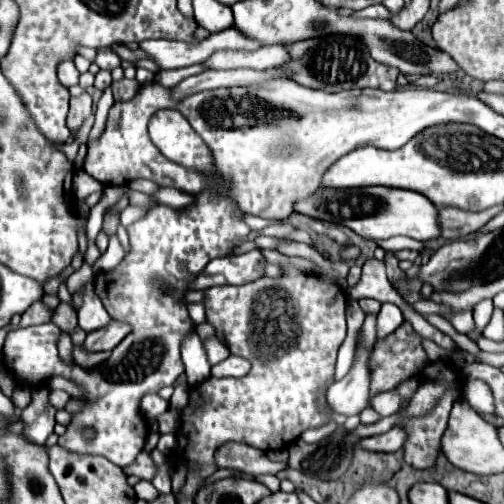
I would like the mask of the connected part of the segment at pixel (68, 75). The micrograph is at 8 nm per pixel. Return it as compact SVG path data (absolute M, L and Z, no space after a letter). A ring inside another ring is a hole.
M66 60L58 66L58 80L62 86L70 88L70 86L76 86L78 84L78 78L80 78L80 72L76 70L74 62L72 60Z

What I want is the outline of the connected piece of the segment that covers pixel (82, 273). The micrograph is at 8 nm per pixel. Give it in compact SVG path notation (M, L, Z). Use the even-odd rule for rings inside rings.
M82 266L80 270L76 270L76 272L66 280L68 292L74 294L74 292L78 290L78 286L84 284L84 282L88 282L88 280L92 280L92 268L90 268L90 266Z

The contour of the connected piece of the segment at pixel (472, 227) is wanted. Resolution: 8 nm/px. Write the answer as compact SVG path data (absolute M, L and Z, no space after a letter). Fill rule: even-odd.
M502 206L488 208L484 212L466 212L460 208L442 208L438 210L438 224L442 228L442 238L446 240L458 240L466 238L474 232L478 232L492 216L496 216L502 210Z

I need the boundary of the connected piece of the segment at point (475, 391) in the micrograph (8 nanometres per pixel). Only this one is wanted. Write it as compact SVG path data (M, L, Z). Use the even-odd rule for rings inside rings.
M472 380L464 384L464 398L478 414L494 414L494 398L488 384L480 380Z

